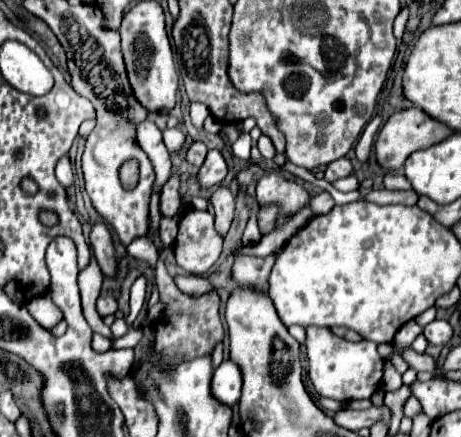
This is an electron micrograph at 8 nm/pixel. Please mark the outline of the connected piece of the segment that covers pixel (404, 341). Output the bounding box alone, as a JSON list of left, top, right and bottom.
[394,320,422,348]

